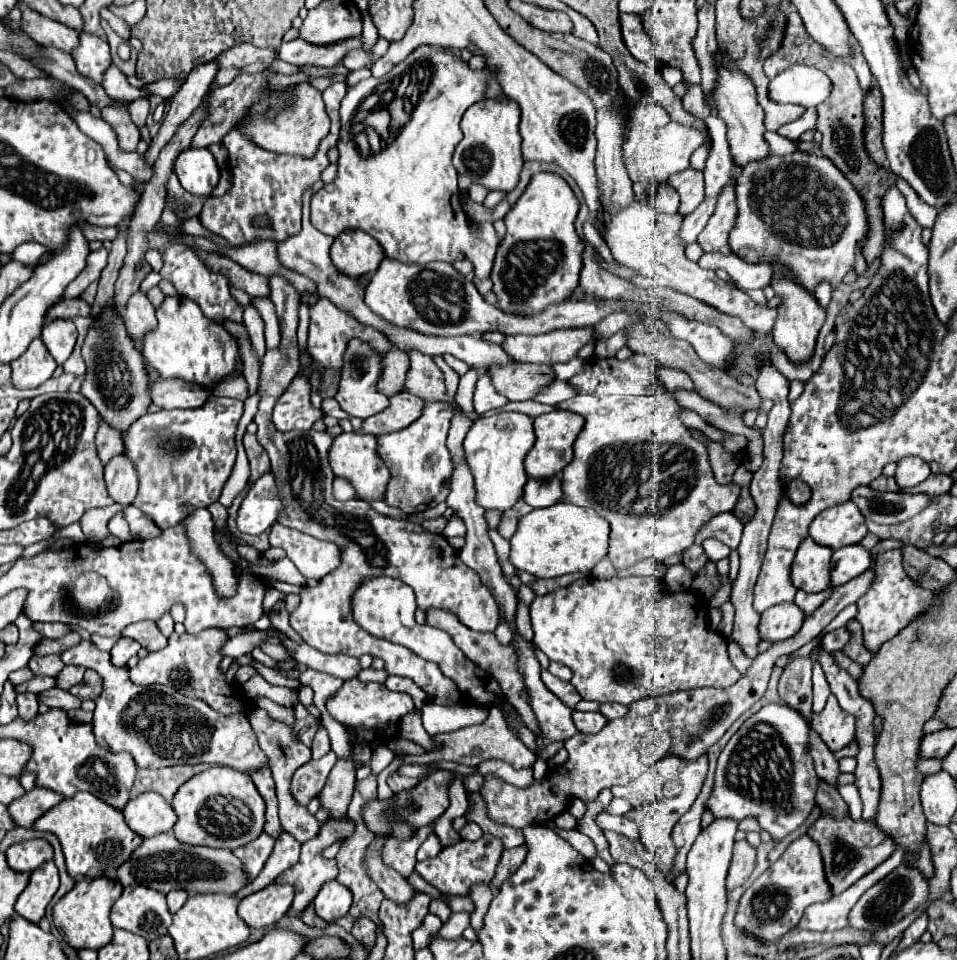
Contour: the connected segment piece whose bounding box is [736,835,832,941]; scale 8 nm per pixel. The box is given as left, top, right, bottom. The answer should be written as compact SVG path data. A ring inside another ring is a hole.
M802 835L794 839L782 857L746 889L736 913L736 925L764 941L776 941L796 927L808 905L828 899L832 899L832 891L824 879L820 849L808 835Z

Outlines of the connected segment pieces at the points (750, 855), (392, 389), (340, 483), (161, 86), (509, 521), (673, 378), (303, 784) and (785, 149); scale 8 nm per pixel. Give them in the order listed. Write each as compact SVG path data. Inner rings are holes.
M736 841L730 871L726 877L726 887L732 889L742 885L750 877L754 863L756 863L756 849L748 841Z
M396 347L390 349L382 357L382 373L378 381L378 391L388 397L402 391L406 371L408 371L408 355L404 351L396 351Z
M336 477L334 483L332 483L332 489L334 489L334 495L338 501L348 501L348 499L354 499L356 493L354 493L354 487L342 479L342 477Z
M162 79L162 81L158 81L158 83L146 85L144 89L148 89L148 91L154 93L154 95L160 95L160 97L164 97L164 99L170 99L172 95L176 95L176 91L180 89L180 85L182 85L182 81L178 81L178 79Z
M518 499L518 501L516 501L516 507L510 507L508 511L502 513L502 519L500 519L500 525L498 525L498 533L500 533L504 539L510 539L510 537L514 535L514 531L516 531L518 519L520 519L522 515L530 513L530 511L532 511L532 507L526 505L522 499Z
M660 365L660 369L656 371L656 377L660 379L660 383L662 383L668 391L674 391L674 389L694 389L692 379L690 379L688 373L682 371L682 369L674 369L674 367Z
M330 751L322 759L312 759L302 765L292 777L292 795L300 805L308 805L308 801L324 787L330 769L336 763L336 753Z
M766 131L766 141L770 143L772 155L788 155L788 153L792 153L792 151L798 149L798 141L788 139L788 137L782 137L778 133Z

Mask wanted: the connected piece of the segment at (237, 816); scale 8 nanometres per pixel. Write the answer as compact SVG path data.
M212 767L194 775L174 795L172 807L178 815L174 825L176 839L188 845L236 849L260 837L264 829L264 799L254 781L230 767Z

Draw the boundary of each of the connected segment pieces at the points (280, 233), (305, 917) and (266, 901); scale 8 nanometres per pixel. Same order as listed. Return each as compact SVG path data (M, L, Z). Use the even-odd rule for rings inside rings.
M337 82L327 88L327 95L323 95L326 111L332 121L330 139L322 139L318 153L312 158L275 154L260 149L248 139L246 133L242 133L246 125L234 125L222 139L222 145L228 149L232 187L222 197L206 199L200 213L202 225L226 237L232 245L246 245L252 243L254 239L276 239L278 243L282 243L290 235L296 235L300 231L300 219L302 219L302 195L308 187L312 187L312 183L320 179L320 173L330 165L326 153L338 141L340 101L346 95L347 89L345 82ZM256 215L268 215L270 217L268 227L256 227L254 225Z
M310 905L310 907L306 907L306 911L302 913L302 921L306 923L306 925L316 925L316 927L326 927L326 921L324 919L320 919L318 915L316 915L316 911L314 911L314 907Z
M270 883L262 891L244 897L238 905L238 915L248 927L268 927L290 911L294 899L294 887L282 883Z

